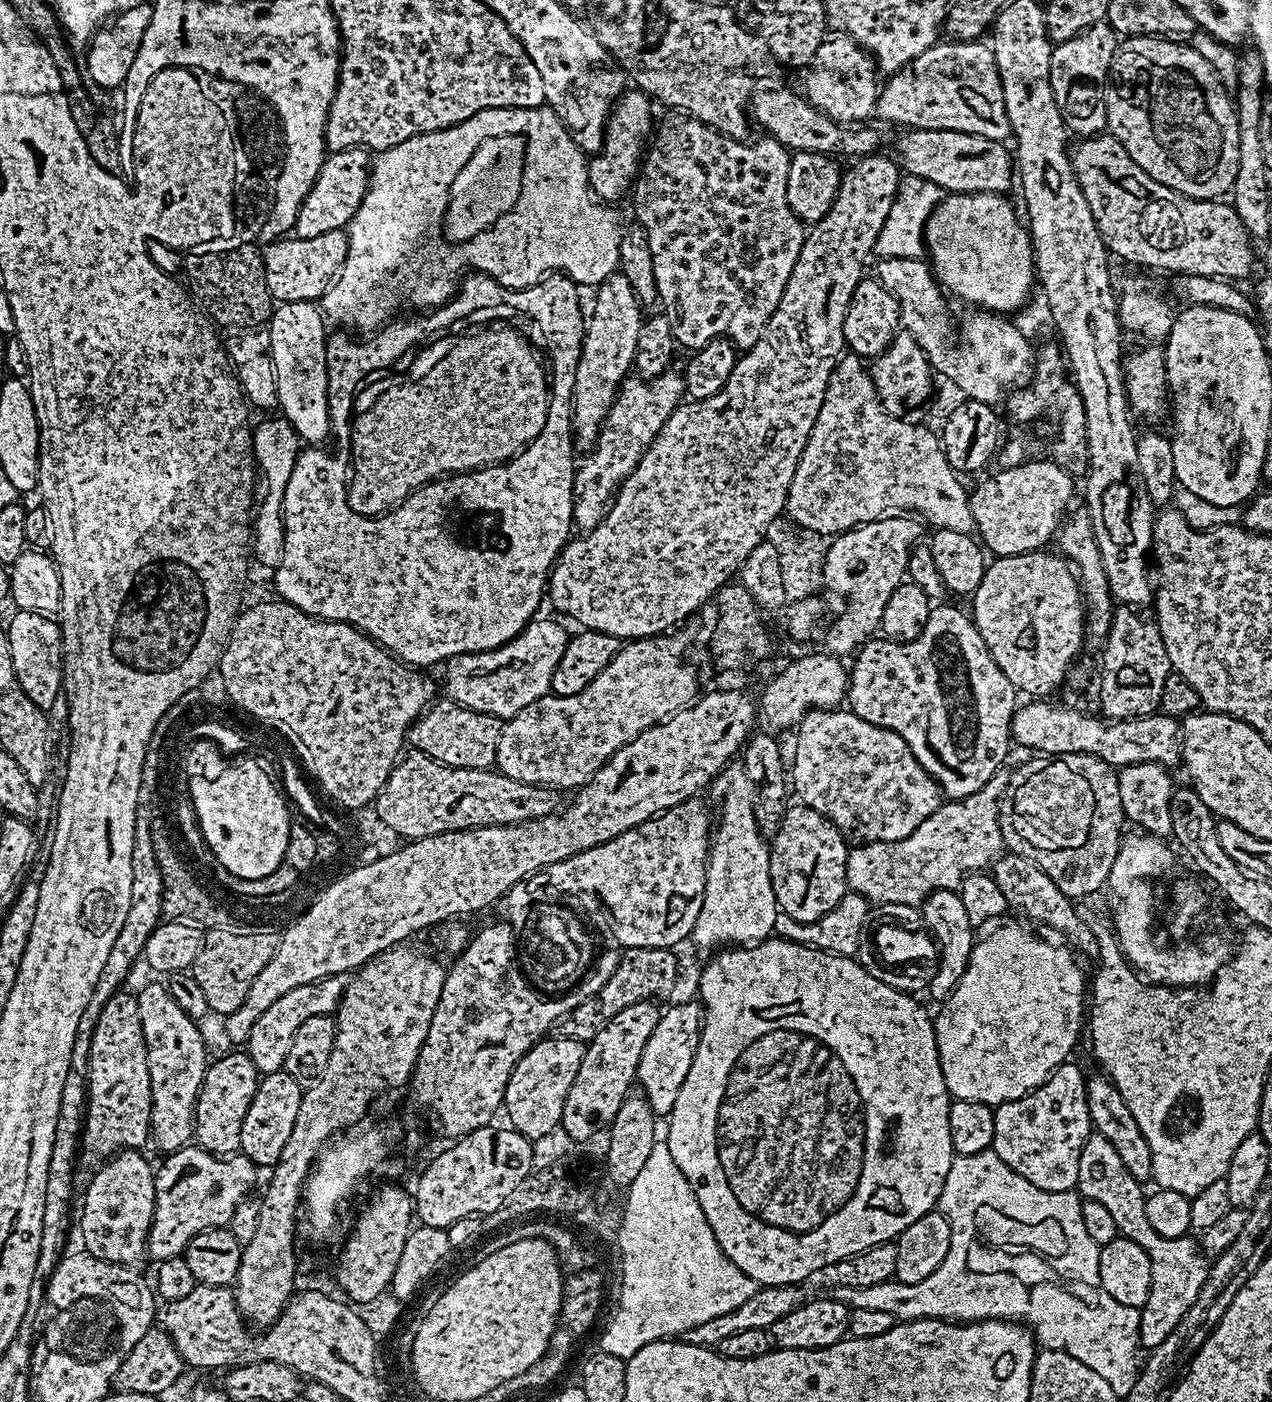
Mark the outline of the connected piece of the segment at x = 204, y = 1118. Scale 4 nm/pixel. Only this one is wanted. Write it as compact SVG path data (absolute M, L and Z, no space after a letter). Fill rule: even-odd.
M232 1050L229 1056L220 1056L205 1067L204 1081L196 1099L196 1118L194 1121L194 1140L199 1147L213 1156L227 1158L240 1152L242 1122L246 1110L256 1093L258 1073L247 1051Z

